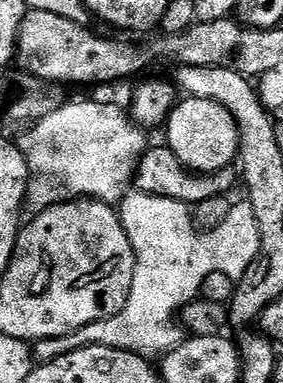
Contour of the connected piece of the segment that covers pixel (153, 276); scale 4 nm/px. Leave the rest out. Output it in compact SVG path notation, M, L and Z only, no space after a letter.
M137 191L118 205L119 217L125 233L132 243L134 253L134 273L130 293L138 293L138 301L178 301L178 295L197 300L201 296L204 281L209 275L228 275L236 283L241 281L249 269L254 268L260 251L260 227L256 223L256 211L248 203L231 204L230 213L222 225L215 230L201 231L191 208L178 200L150 196Z

